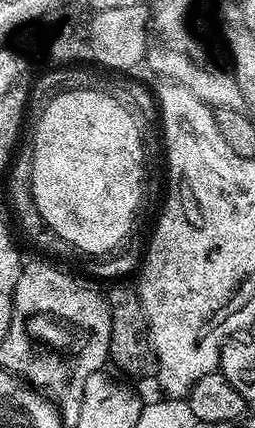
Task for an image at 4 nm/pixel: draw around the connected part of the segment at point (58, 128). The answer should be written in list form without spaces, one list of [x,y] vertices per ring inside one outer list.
[[[71,90],[58,96],[48,97],[47,103],[49,105],[42,110],[41,117],[37,120],[37,129],[33,132],[33,149],[31,149],[31,155],[34,158],[34,172],[31,174],[31,182],[33,183],[35,206],[38,207],[39,214],[45,219],[48,228],[59,238],[65,240],[70,249],[72,247],[78,248],[79,251],[86,252],[89,256],[97,256],[93,258],[104,257],[104,252],[110,251],[109,253],[112,253],[114,250],[120,249],[130,239],[129,231],[133,228],[133,219],[136,218],[137,207],[141,204],[141,179],[145,176],[145,148],[141,145],[141,128],[137,125],[136,118],[125,109],[128,107],[108,92]]]

